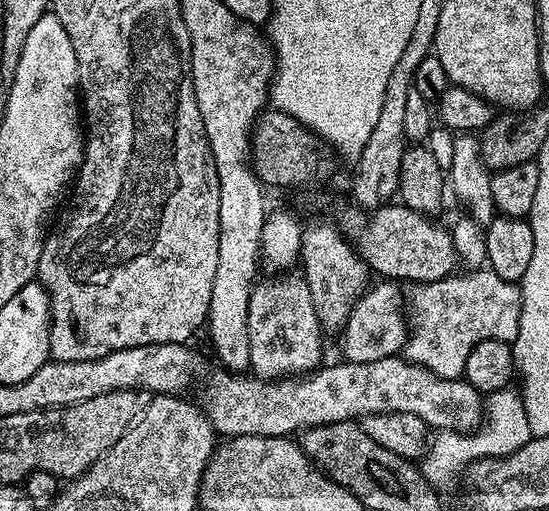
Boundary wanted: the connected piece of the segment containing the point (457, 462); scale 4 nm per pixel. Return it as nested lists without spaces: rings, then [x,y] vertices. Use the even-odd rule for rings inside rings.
[[[515,388],[498,390],[486,395],[485,417],[473,430],[470,432],[445,430],[436,433],[430,439],[421,462],[421,469],[428,482],[432,484],[447,482],[458,474],[460,477],[472,462],[481,458],[503,458],[521,448],[531,438],[529,416],[525,416],[522,393]]]

